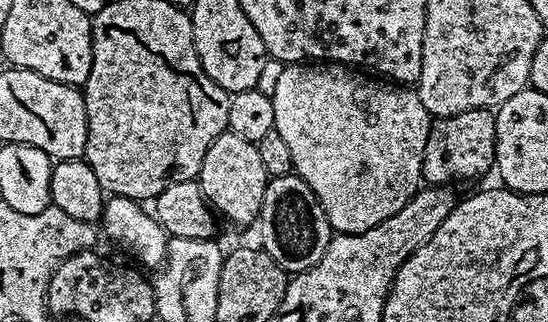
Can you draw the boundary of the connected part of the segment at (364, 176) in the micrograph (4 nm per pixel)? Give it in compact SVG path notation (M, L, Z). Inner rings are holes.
M288 63L281 69L284 70L270 88L276 130L290 146L296 176L314 191L333 231L370 231L370 227L378 227L378 223L390 219L390 215L398 215L422 185L430 114L422 107L419 92L400 83L377 79L343 63Z

